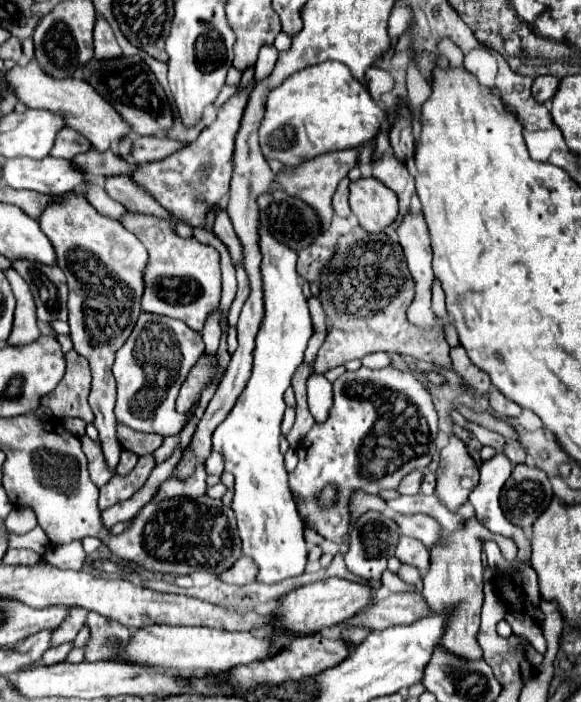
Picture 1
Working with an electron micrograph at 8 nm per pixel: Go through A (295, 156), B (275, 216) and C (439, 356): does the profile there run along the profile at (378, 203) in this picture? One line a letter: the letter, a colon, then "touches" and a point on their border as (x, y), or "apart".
A: apart
B: apart
C: touches (371, 232)

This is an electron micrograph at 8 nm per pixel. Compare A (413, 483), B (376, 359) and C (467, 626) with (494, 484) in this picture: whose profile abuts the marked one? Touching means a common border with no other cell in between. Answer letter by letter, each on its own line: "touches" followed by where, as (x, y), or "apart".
A: apart
B: apart
C: touches (499, 534)

